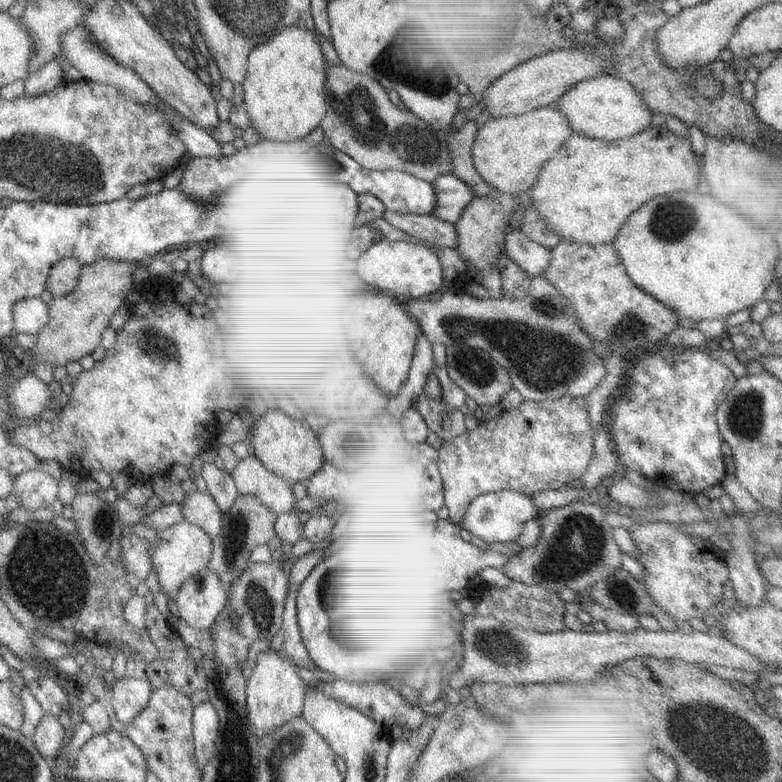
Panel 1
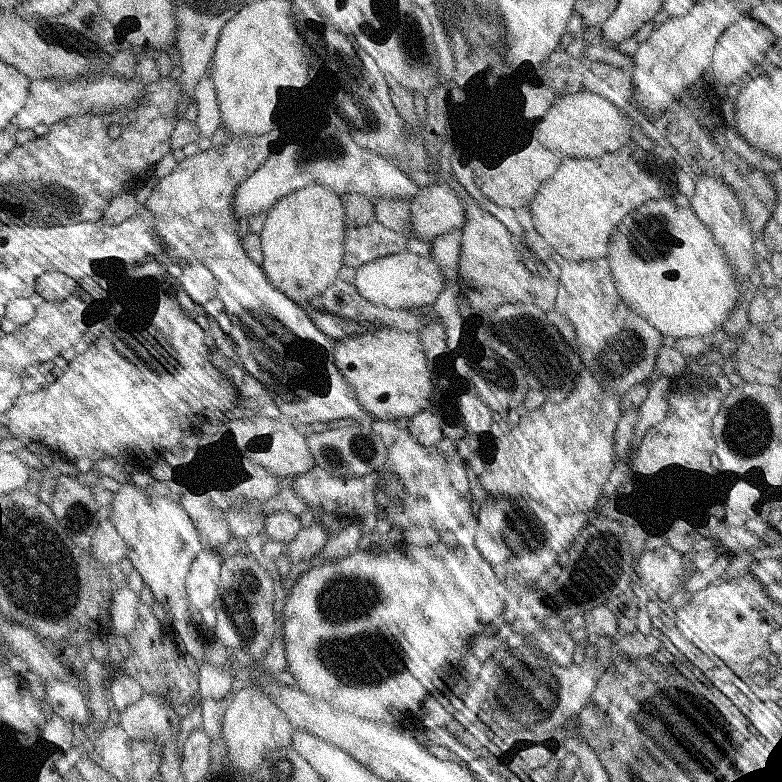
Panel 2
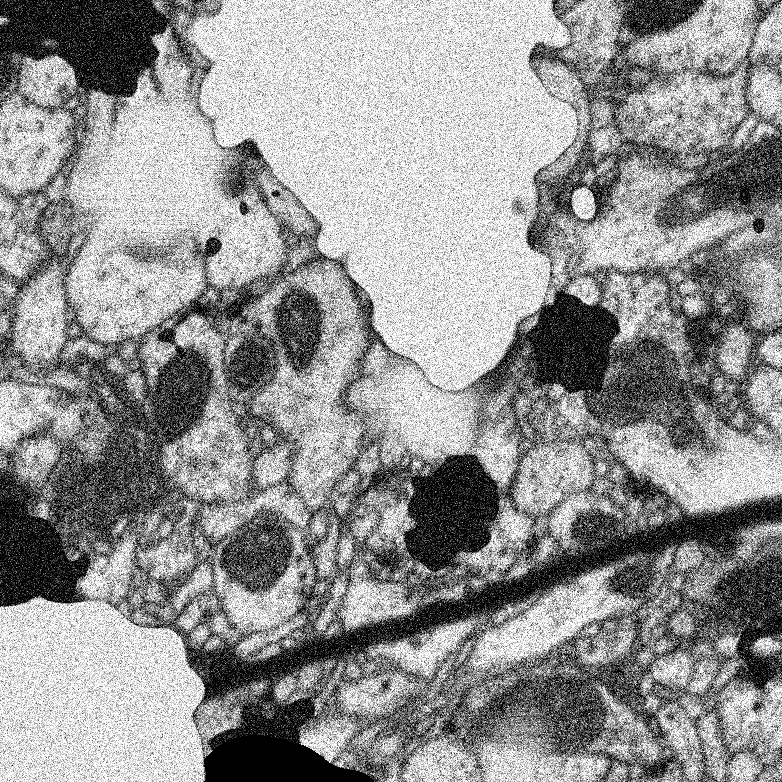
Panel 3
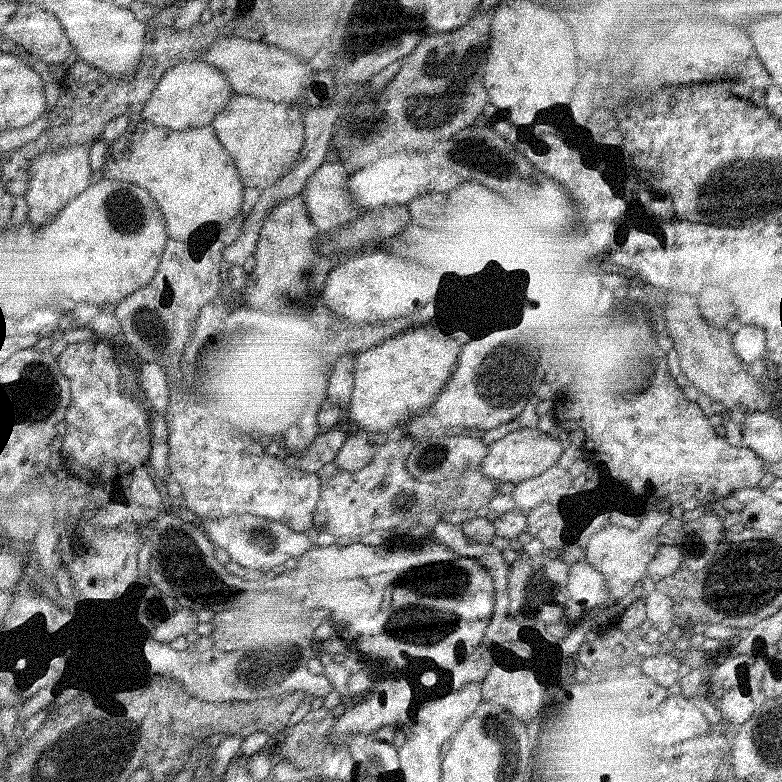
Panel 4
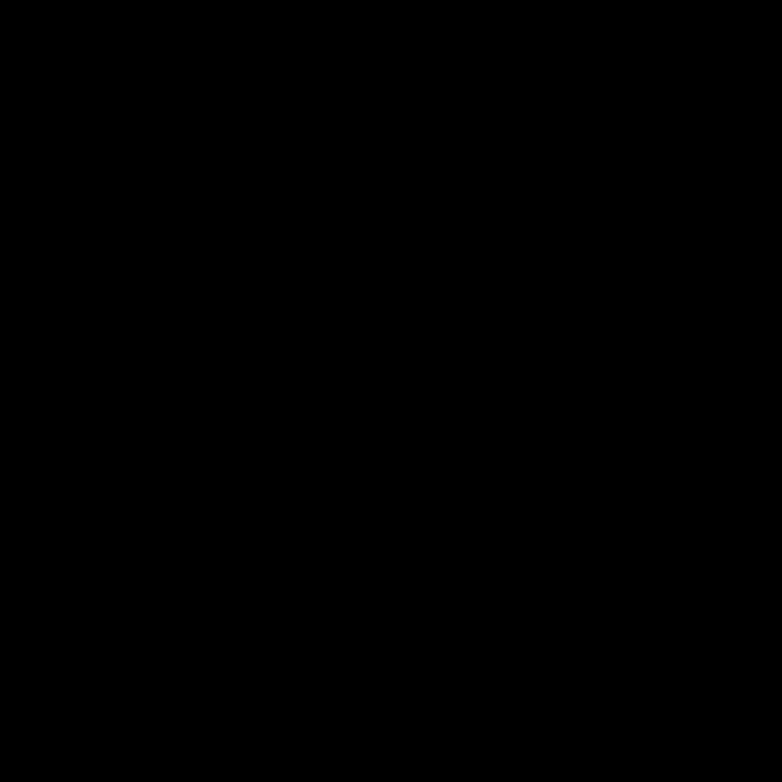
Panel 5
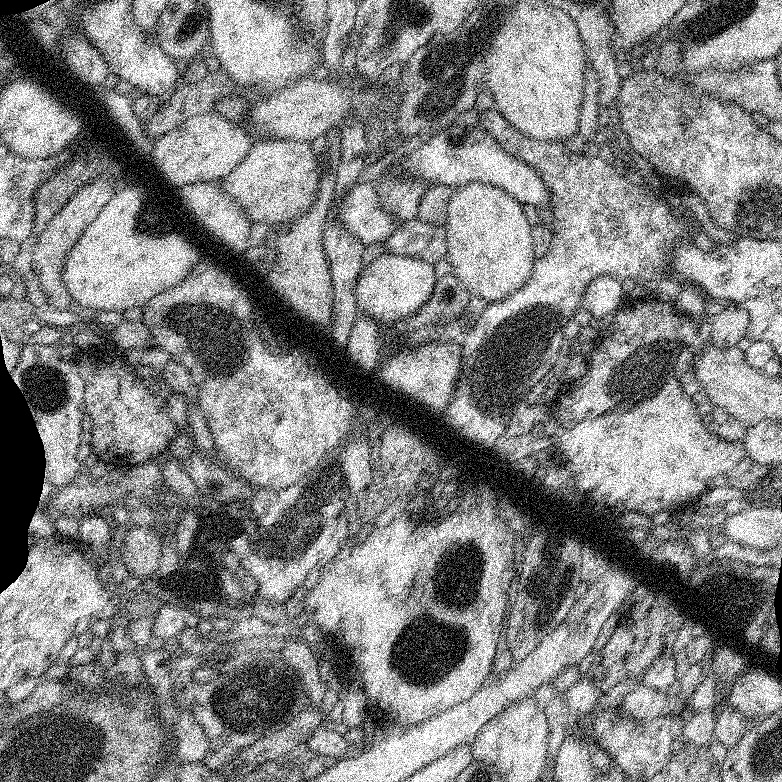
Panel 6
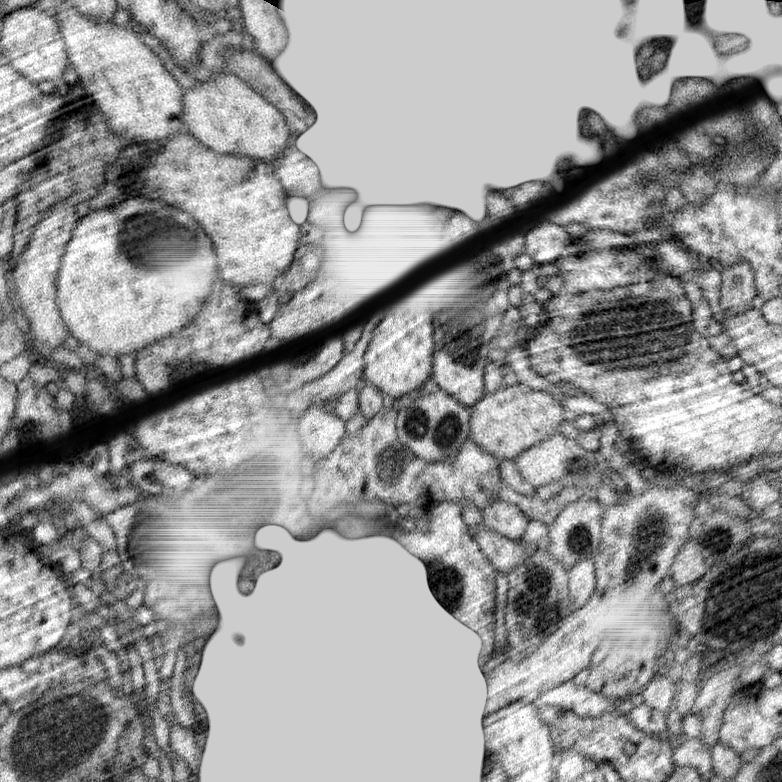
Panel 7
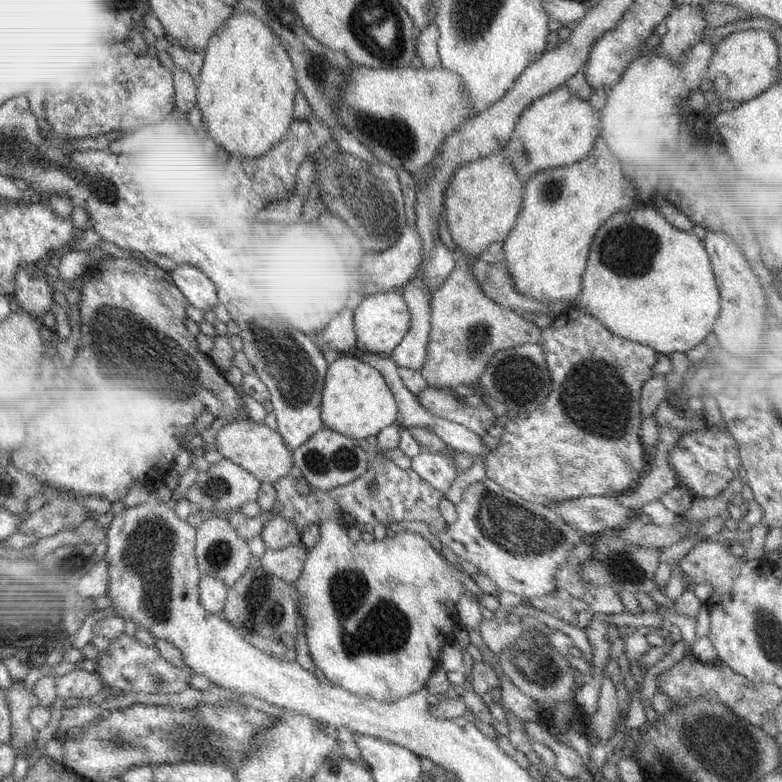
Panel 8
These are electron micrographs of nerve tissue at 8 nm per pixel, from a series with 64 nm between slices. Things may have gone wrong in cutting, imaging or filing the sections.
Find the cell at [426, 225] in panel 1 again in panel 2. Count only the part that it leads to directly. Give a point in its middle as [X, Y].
[395, 215]

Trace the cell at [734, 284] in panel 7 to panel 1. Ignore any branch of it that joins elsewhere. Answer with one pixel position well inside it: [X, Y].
[62, 279]

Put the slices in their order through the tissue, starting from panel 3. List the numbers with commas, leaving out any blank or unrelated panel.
3, 8, 7, 6, 2, 4, 1

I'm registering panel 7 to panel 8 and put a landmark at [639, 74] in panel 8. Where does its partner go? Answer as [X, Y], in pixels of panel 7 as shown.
[145, 60]

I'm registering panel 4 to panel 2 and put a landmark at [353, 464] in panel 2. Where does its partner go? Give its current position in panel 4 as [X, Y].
[444, 472]

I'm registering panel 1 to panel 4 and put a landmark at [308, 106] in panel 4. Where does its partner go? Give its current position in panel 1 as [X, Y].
[467, 128]

